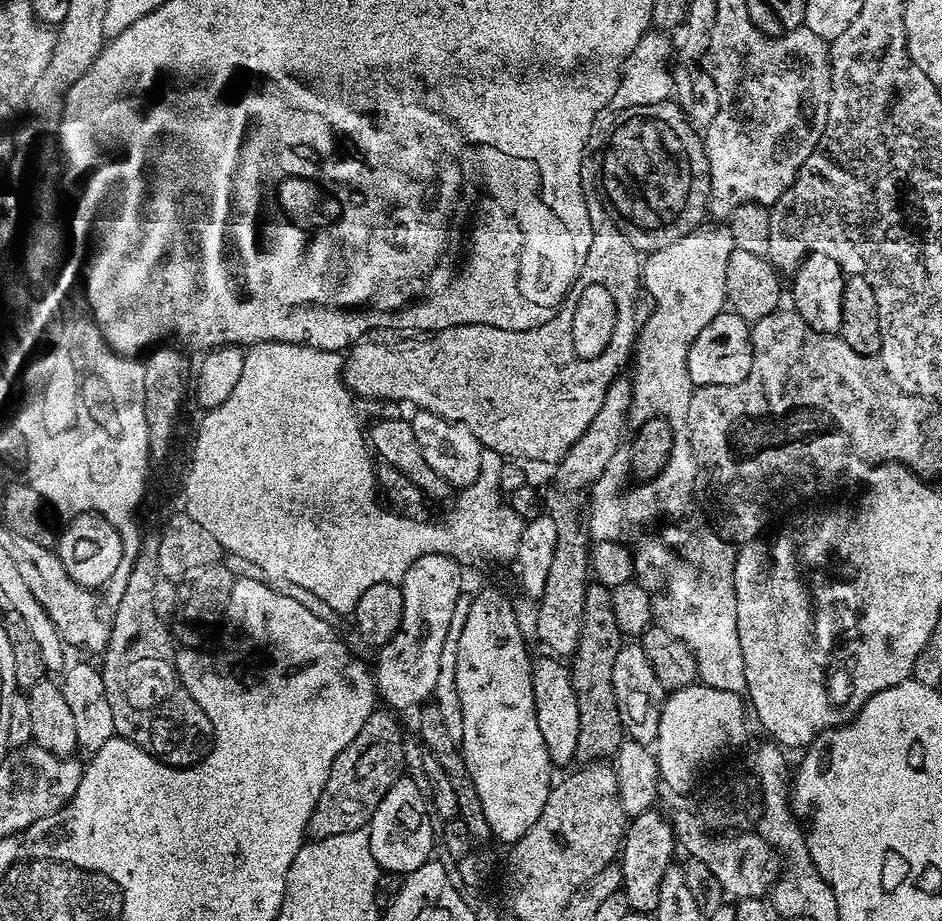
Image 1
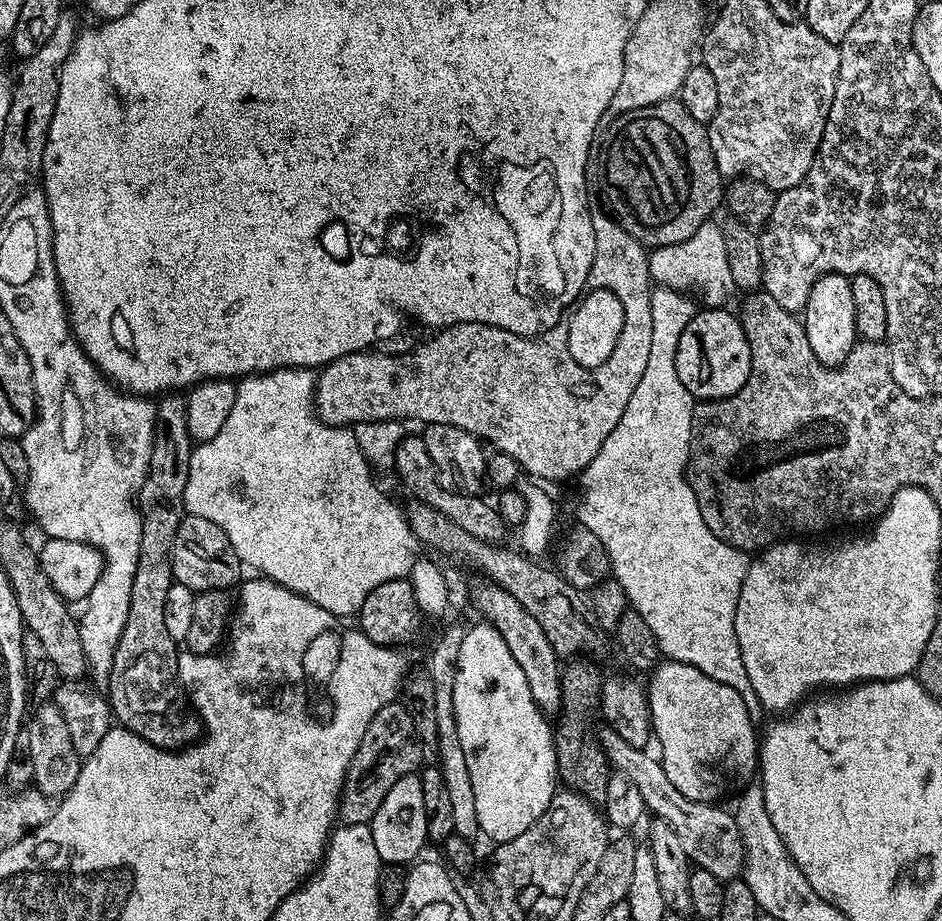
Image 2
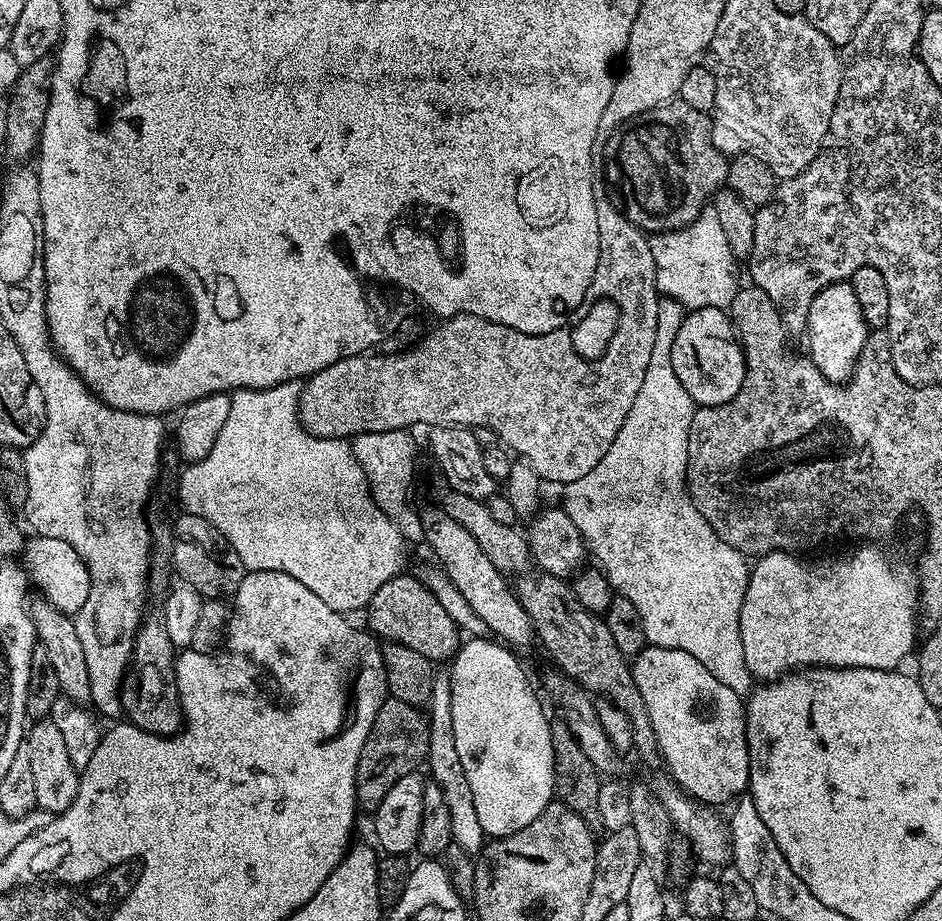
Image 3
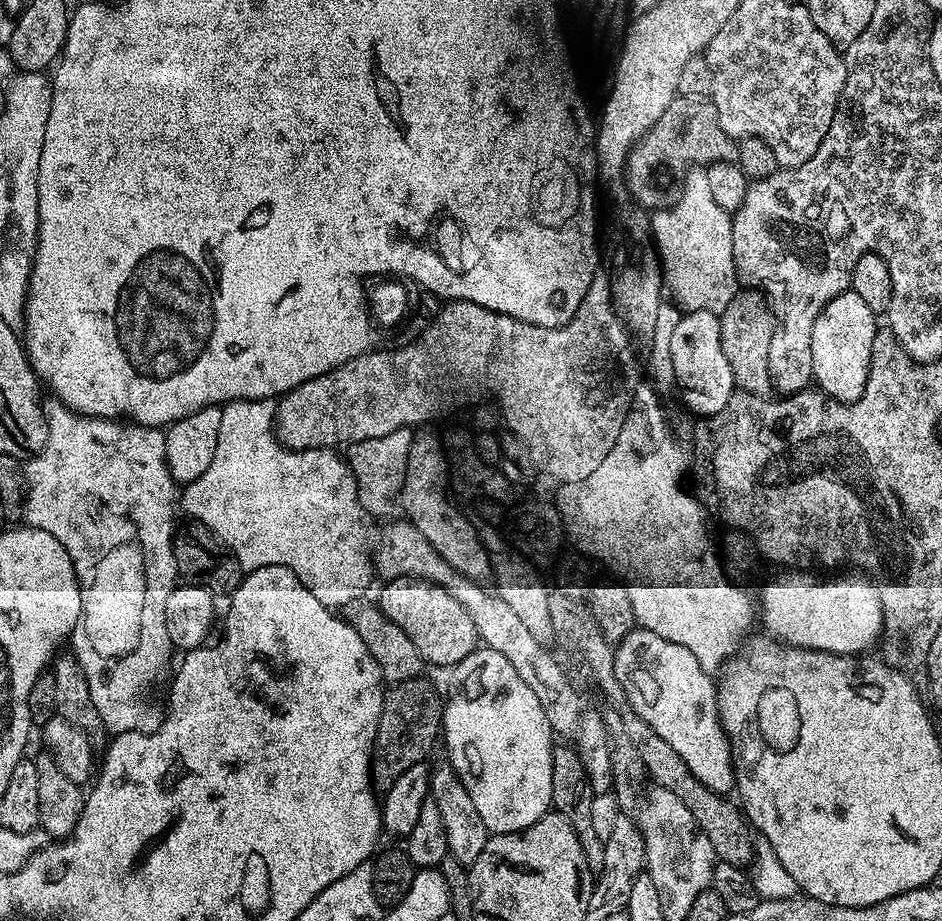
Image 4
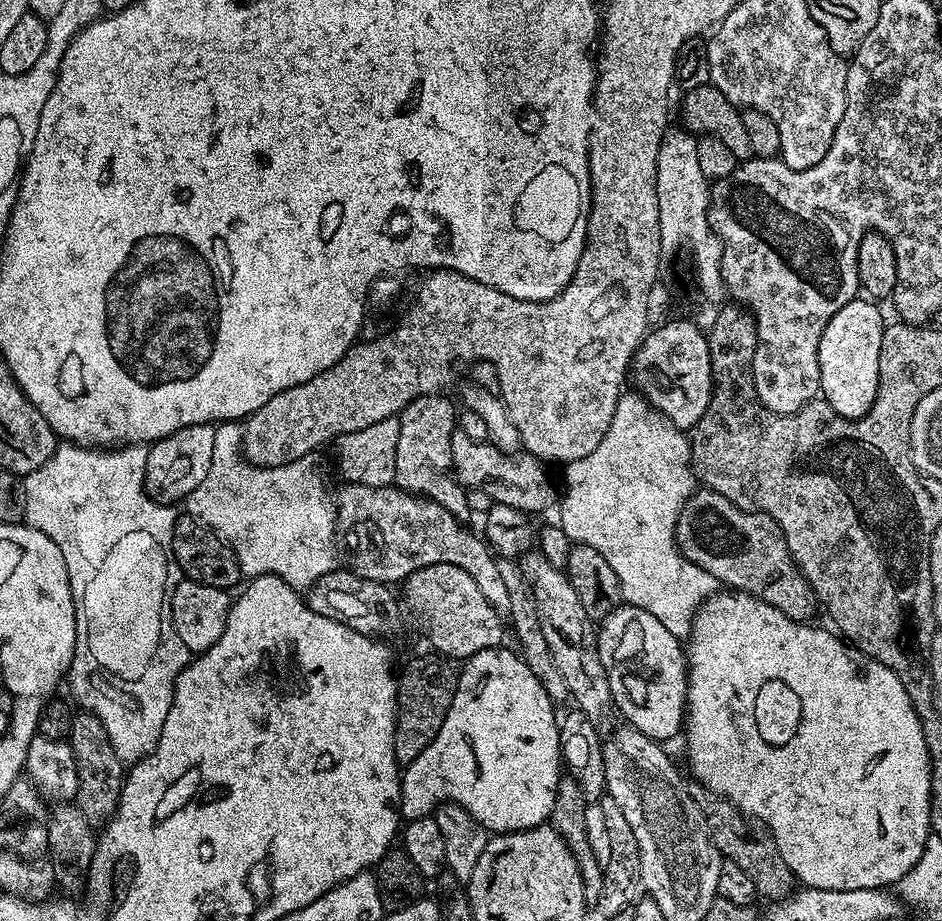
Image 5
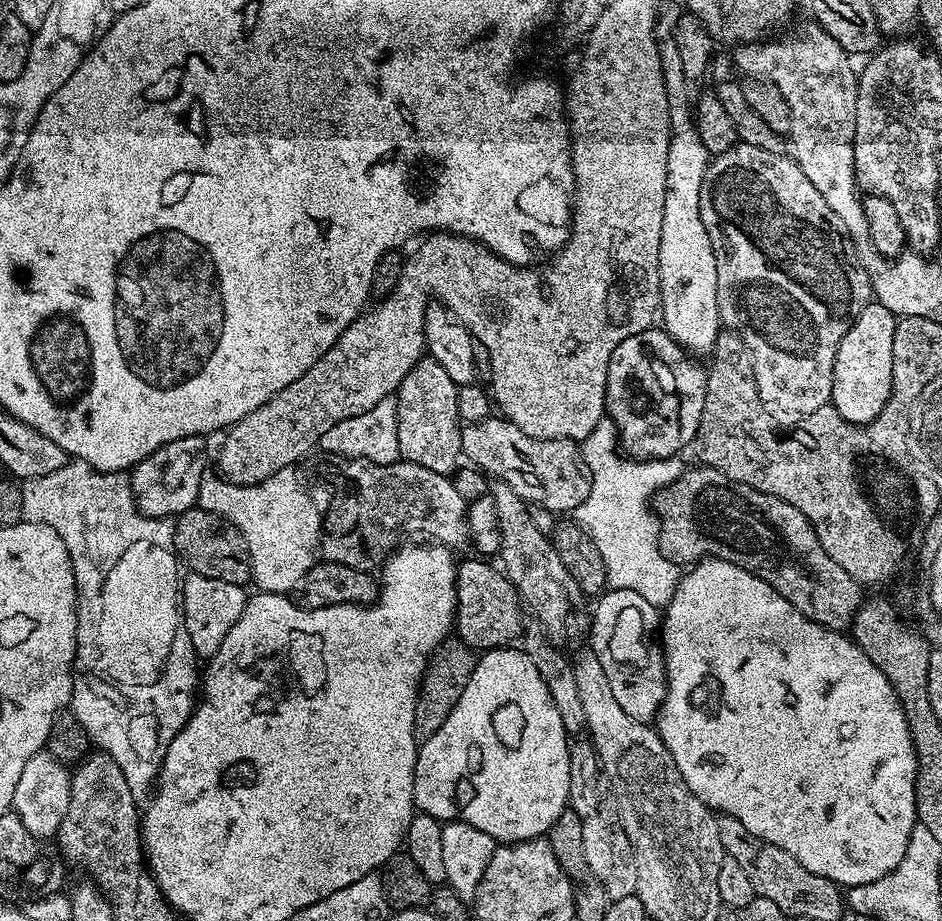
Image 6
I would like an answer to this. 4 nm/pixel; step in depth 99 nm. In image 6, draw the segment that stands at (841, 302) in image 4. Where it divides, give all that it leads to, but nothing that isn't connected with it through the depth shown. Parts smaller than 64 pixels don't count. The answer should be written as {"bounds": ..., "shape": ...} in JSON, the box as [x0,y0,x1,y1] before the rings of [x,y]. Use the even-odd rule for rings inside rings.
{"bounds":[830,302,898,424],"shape":[[[868,302],[861,308],[864,309],[855,313],[850,330],[846,330],[838,345],[832,375],[830,403],[851,424],[868,424],[882,414],[882,406],[890,398],[894,370],[894,330],[898,317],[879,302]]]}

